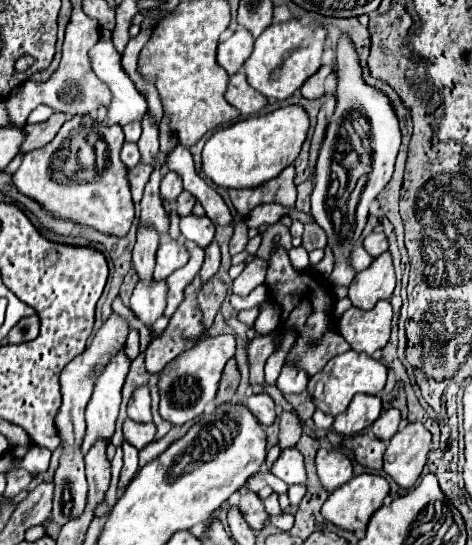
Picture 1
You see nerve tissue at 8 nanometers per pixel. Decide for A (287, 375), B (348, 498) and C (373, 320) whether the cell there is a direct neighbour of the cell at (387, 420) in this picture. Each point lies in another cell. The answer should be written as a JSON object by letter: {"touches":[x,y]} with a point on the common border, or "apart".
{"A":"apart","B":"apart","C":"apart"}

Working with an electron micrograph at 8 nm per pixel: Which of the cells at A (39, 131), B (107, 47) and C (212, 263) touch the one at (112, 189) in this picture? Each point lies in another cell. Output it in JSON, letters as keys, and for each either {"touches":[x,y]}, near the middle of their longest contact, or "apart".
{"A":{"touches":[49,141]},"B":{"touches":[112,124]},"C":"apart"}

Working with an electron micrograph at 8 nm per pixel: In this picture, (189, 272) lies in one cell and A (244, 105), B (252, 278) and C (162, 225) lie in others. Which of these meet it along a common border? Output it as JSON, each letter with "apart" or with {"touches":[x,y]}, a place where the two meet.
{"A":"apart","B":"apart","C":"apart"}

